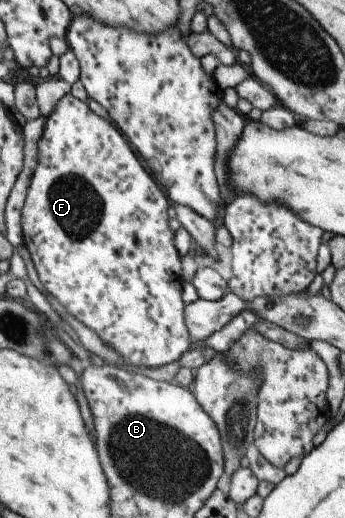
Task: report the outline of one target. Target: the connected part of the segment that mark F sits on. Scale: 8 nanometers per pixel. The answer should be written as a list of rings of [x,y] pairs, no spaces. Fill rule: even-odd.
[[[66,93],[54,105],[52,112],[45,118],[42,134],[36,143],[36,166],[32,169],[29,185],[19,216],[22,233],[22,245],[28,250],[37,272],[40,284],[52,295],[76,320],[93,330],[109,347],[121,357],[124,364],[158,368],[170,364],[192,346],[185,322],[180,299],[182,279],[180,279],[180,259],[174,247],[174,231],[168,227],[168,200],[155,180],[146,173],[136,156],[130,150],[119,128],[112,122],[98,117],[85,102]]]

